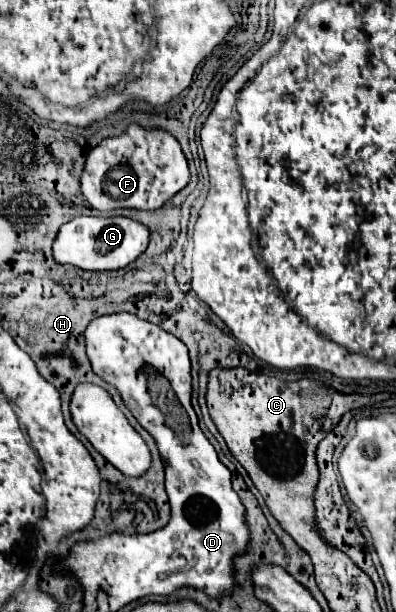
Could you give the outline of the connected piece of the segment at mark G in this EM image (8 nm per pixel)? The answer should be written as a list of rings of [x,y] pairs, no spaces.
[[[79,216],[61,226],[53,254],[61,264],[71,264],[83,270],[119,270],[137,260],[149,246],[151,232],[145,224],[125,216]]]

